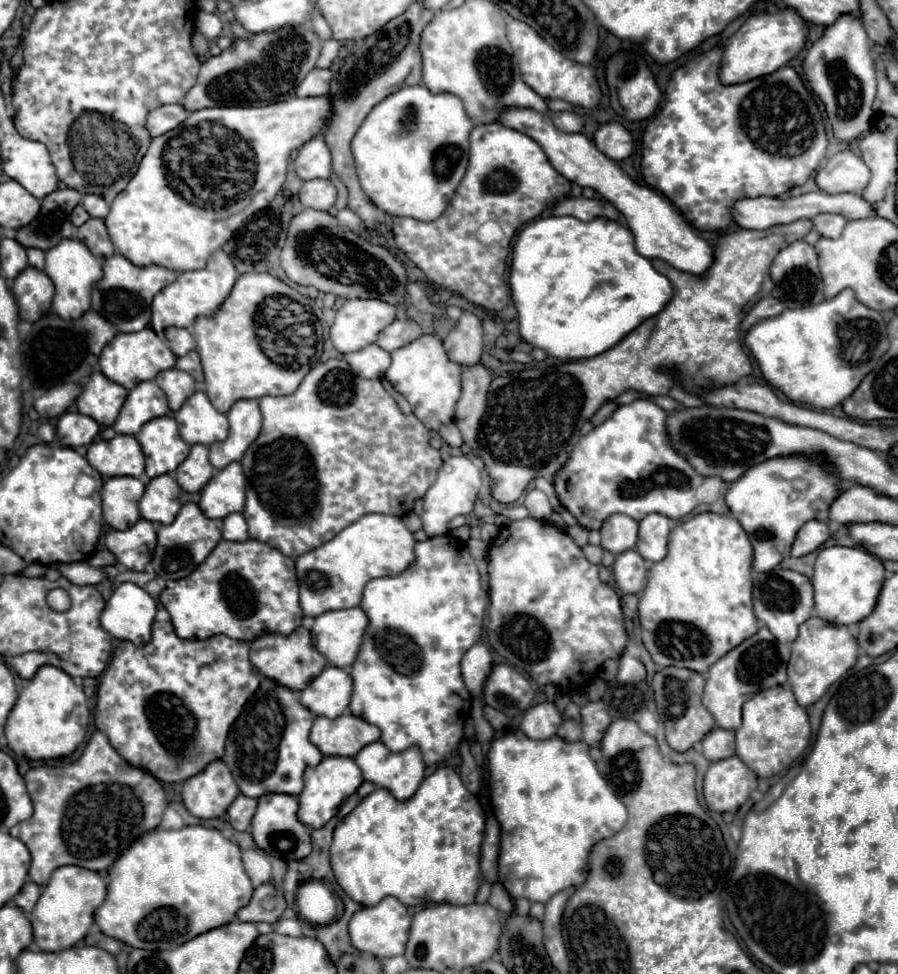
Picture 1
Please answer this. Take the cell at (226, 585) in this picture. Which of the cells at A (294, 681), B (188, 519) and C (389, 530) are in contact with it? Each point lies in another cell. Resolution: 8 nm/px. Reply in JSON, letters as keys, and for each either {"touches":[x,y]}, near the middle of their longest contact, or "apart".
{"A":{"touches":[278,634]},"B":{"touches":[197,565]},"C":{"touches":[298,590]}}

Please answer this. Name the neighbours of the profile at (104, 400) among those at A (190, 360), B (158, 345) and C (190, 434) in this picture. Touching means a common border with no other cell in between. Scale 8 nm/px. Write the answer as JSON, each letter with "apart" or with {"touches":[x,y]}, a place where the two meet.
{"A":"apart","B":{"touches":[113,381]},"C":"apart"}

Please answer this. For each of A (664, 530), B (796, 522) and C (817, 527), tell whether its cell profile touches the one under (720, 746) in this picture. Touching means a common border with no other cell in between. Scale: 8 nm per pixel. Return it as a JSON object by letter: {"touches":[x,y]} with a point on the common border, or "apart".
{"A":"apart","B":"apart","C":"apart"}

